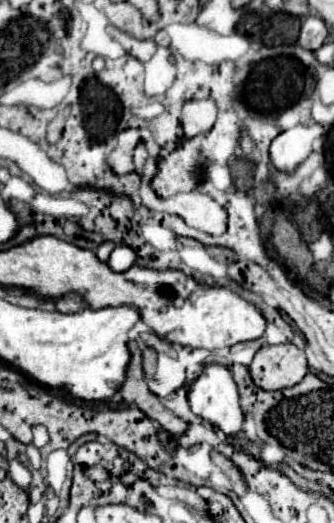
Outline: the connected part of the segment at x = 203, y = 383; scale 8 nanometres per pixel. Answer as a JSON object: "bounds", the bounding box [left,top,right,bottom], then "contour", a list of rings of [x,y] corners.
{"bounds":[188,364,244,434],"contour":[[[222,364],[204,366],[202,372],[198,374],[198,378],[190,384],[188,400],[190,400],[190,408],[196,416],[218,426],[226,434],[236,434],[242,428],[244,414],[242,414],[242,408],[240,408],[240,402],[238,402],[238,386],[232,378],[232,372],[226,366],[222,366]]]}

